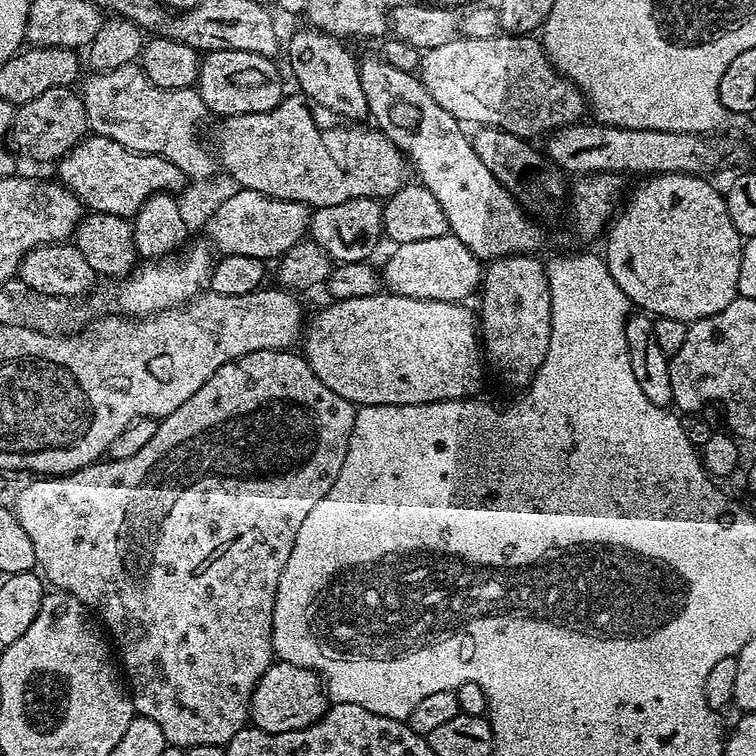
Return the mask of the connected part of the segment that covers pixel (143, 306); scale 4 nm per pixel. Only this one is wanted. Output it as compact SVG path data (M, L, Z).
M207 243L191 244L167 258L144 262L133 268L130 275L119 281L116 304L121 309L117 309L128 318L152 316L167 308L181 307L200 295L212 272L214 252Z

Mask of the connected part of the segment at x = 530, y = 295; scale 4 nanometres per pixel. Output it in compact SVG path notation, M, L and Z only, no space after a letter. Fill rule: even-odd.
M532 254L503 256L483 269L478 289L478 335L487 363L508 372L512 384L527 386L550 350L550 288L548 271Z

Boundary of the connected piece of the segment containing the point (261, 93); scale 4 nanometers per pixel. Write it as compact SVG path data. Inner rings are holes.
M214 50L200 57L200 69L195 87L209 113L216 118L238 114L269 112L278 106L286 95L284 82L276 69L275 59L262 54L250 54L246 50Z

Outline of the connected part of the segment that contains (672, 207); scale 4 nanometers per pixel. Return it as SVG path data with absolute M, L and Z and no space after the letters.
M661 172L641 180L644 181L633 190L628 205L626 200L606 232L608 245L602 249L602 255L608 262L614 282L622 286L622 294L626 294L629 302L640 307L637 309L656 318L691 322L710 318L710 314L718 314L718 310L726 310L737 297L742 238L738 230L734 230L730 214L726 214L721 189L716 189L711 179L689 176L686 172Z

